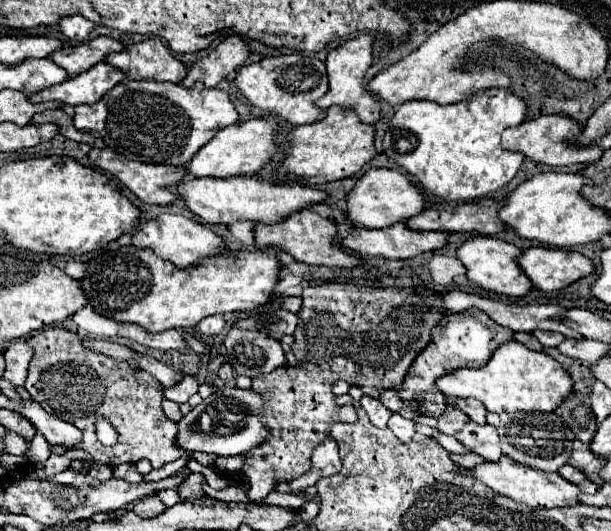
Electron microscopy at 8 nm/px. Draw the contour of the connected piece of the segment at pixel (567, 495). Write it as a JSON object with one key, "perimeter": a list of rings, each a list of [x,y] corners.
{"perimeter":[[[501,456],[499,462],[487,462],[473,470],[465,470],[463,474],[471,474],[471,476],[479,478],[483,484],[487,484],[491,490],[495,490],[503,496],[509,496],[519,504],[527,504],[533,508],[555,508],[555,506],[577,506],[579,504],[579,492],[581,492],[579,486],[567,482],[557,472],[547,474],[543,470],[517,464],[515,460],[511,460],[507,456]]]}

